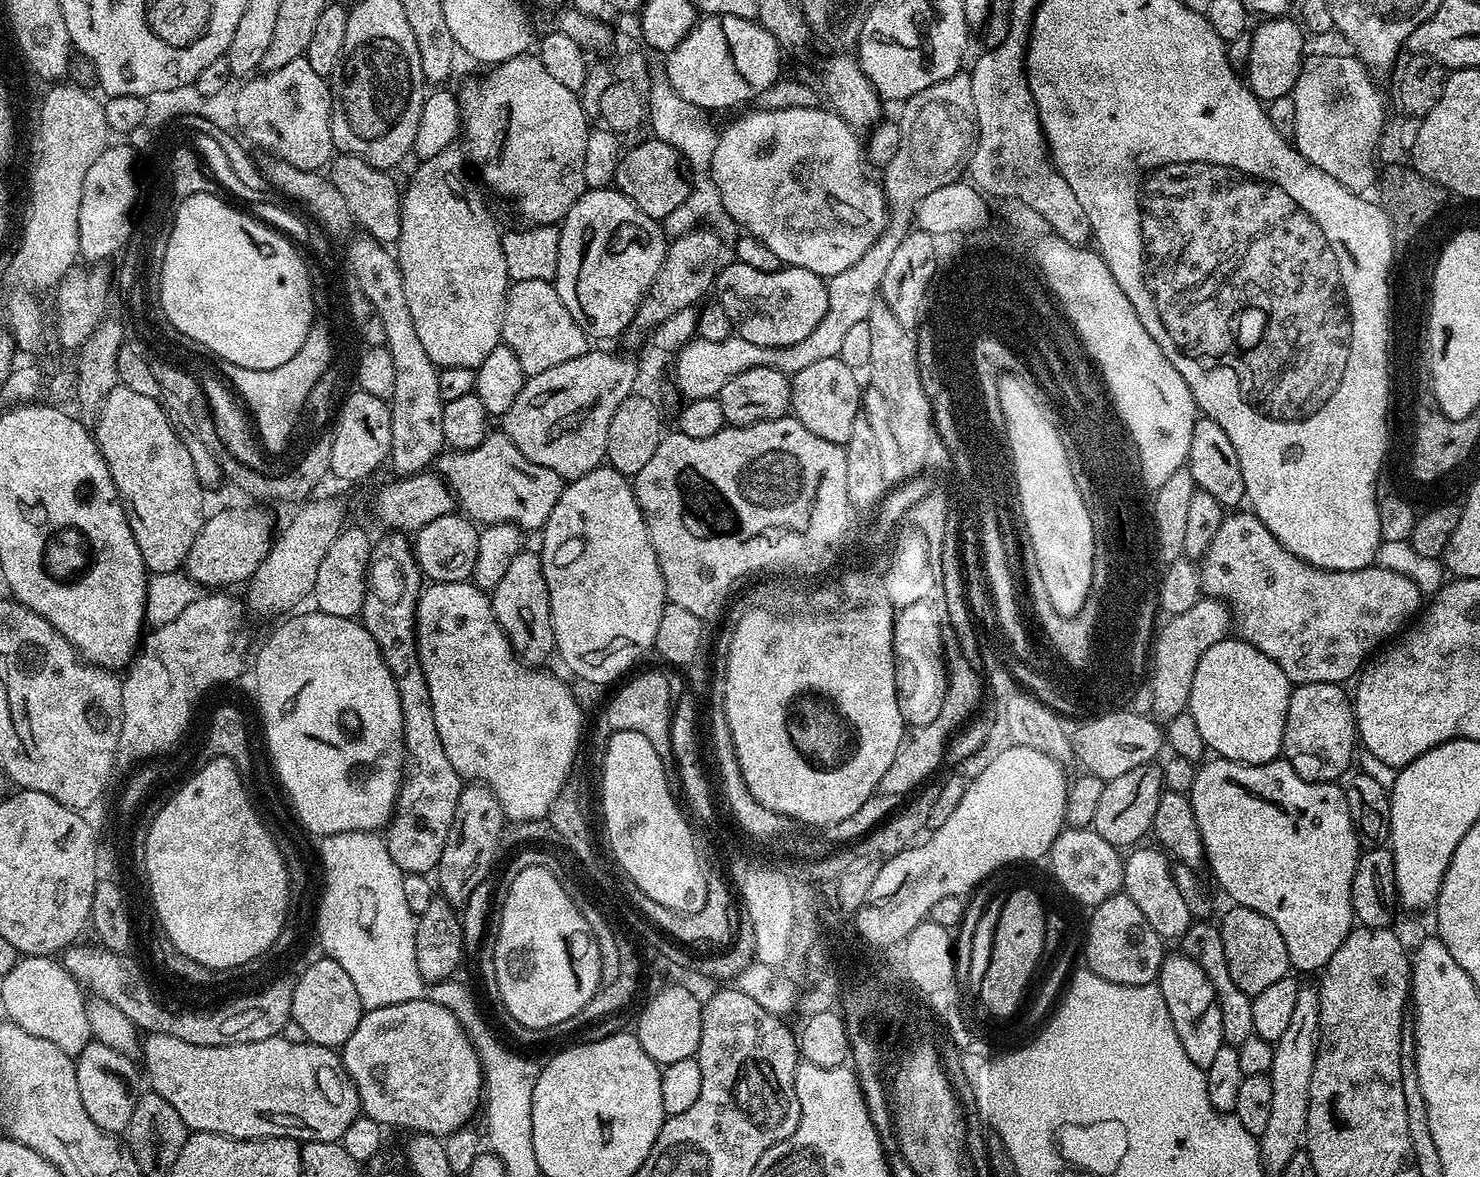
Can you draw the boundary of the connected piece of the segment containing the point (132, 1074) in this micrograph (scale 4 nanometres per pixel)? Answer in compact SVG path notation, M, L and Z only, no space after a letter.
M90 1042L81 1050L76 1060L76 1081L82 1094L82 1106L86 1106L86 1114L104 1132L124 1134L128 1131L130 1114L134 1114L134 1106L138 1089L136 1083L142 1076L136 1073L132 1058L123 1052L99 1042Z

